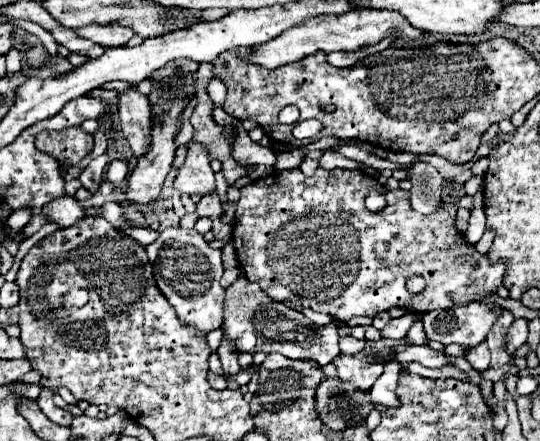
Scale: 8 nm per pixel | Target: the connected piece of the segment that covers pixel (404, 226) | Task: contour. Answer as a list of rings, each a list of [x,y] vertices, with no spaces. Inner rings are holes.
[[[300,168],[294,170],[282,170],[268,174],[260,180],[250,182],[240,192],[240,200],[236,202],[236,218],[234,218],[234,232],[232,240],[236,246],[238,264],[244,272],[244,276],[252,282],[258,282],[260,288],[272,296],[274,300],[292,300],[292,288],[284,288],[280,284],[280,272],[268,264],[268,244],[276,240],[276,232],[284,228],[284,224],[292,224],[292,220],[300,220],[300,216],[328,216],[328,220],[344,220],[344,224],[352,224],[356,228],[356,252],[360,252],[360,264],[356,264],[356,280],[340,292],[340,296],[328,296],[328,300],[320,300],[316,308],[320,308],[322,314],[330,314],[336,320],[348,322],[352,316],[370,316],[374,318],[378,312],[390,310],[394,306],[404,308],[414,314],[424,314],[438,308],[450,308],[452,304],[468,304],[472,300],[478,300],[480,294],[496,294],[496,288],[502,286],[508,262],[506,260],[488,260],[488,254],[476,252],[474,244],[468,244],[464,234],[460,234],[454,226],[454,212],[456,206],[450,202],[444,202],[436,212],[432,214],[418,214],[410,206],[410,194],[402,188],[394,192],[384,192],[386,206],[380,212],[370,212],[364,204],[368,192],[372,190],[372,176],[360,172],[360,170],[324,170],[316,168],[314,176],[304,176]],[[410,276],[424,276],[426,288],[420,294],[410,294],[406,288],[406,280]]]

